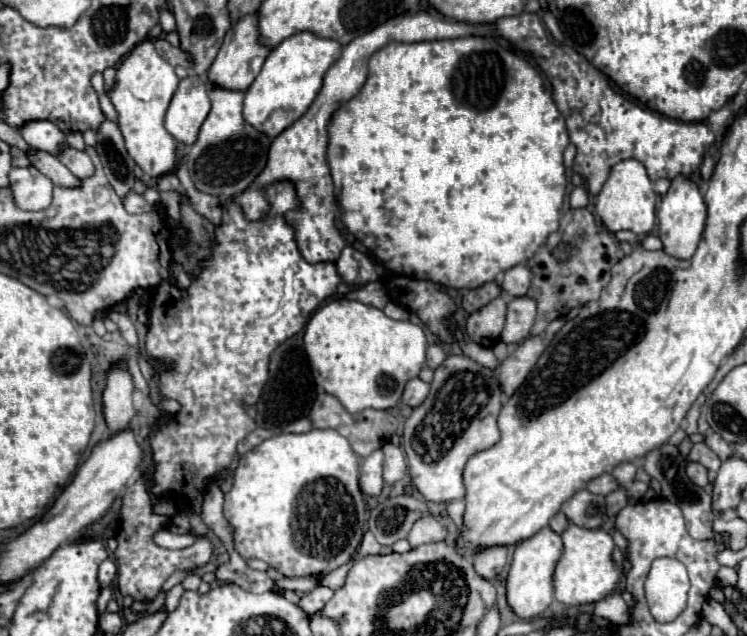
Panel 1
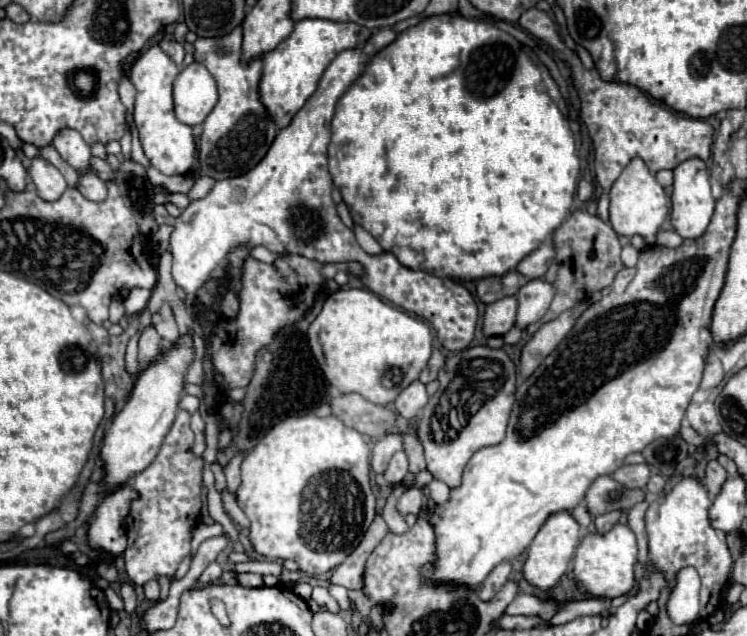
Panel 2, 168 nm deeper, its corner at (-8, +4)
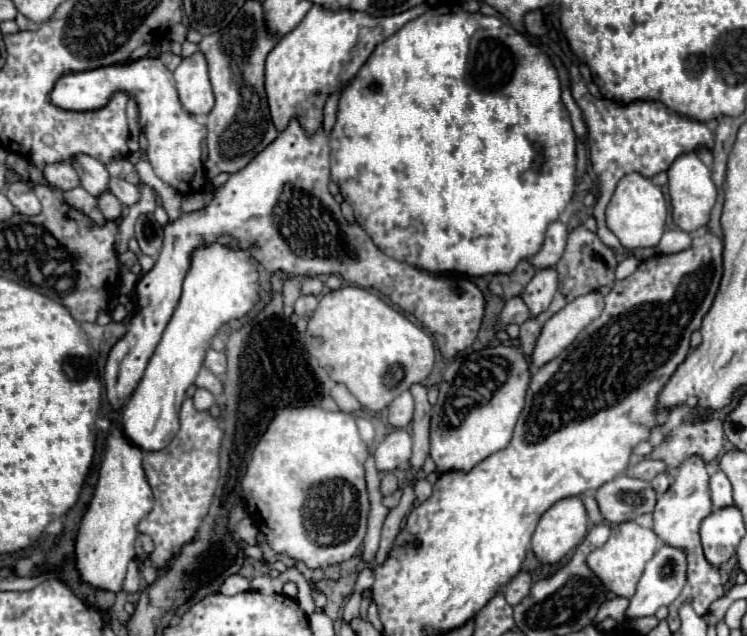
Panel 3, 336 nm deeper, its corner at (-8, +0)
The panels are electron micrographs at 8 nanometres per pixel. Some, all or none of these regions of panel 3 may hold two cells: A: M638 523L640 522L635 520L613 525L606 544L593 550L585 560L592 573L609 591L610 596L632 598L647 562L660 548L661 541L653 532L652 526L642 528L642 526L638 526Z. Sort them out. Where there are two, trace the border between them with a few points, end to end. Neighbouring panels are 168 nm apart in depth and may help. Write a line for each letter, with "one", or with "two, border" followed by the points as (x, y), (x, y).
A: one

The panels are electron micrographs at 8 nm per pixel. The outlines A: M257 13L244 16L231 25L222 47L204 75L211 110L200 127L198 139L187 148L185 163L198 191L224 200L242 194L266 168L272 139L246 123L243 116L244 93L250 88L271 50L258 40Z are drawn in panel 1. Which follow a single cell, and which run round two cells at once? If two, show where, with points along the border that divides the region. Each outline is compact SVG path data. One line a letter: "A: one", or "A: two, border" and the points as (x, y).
A: two, border (208, 89), (215, 85), (220, 88), (232, 88), (243, 93)

